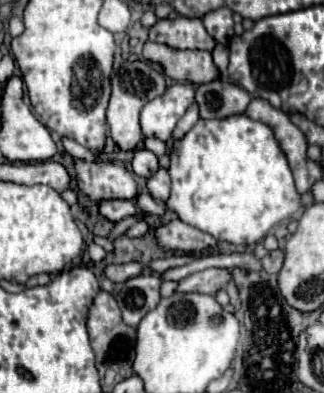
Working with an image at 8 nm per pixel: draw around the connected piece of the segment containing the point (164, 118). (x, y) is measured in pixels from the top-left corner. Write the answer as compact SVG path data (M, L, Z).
M174 84L160 98L150 100L140 112L140 126L144 136L154 136L162 142L172 138L178 118L194 102L194 90L188 84Z

